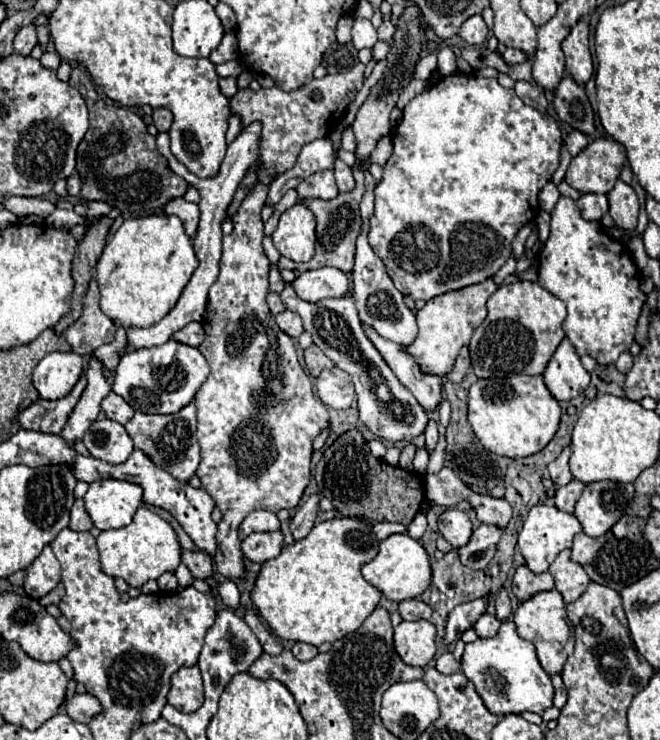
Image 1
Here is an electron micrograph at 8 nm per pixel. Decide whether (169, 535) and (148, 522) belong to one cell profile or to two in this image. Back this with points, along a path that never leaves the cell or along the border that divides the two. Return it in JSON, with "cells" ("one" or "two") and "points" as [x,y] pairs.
{"cells":"one","points":[[159,525]]}

